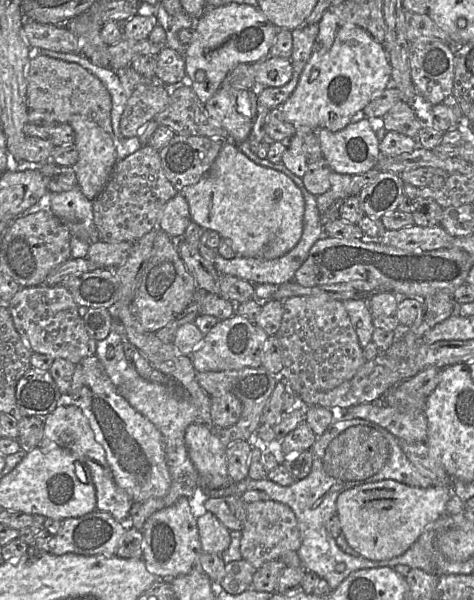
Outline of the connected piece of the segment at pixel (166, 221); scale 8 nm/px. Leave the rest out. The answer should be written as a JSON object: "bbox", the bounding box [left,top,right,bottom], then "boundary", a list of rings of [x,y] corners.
{"bbox":[159,193,191,239],"boundary":[[[178,193],[164,206],[159,228],[173,239],[181,239],[191,221],[188,202]]]}

